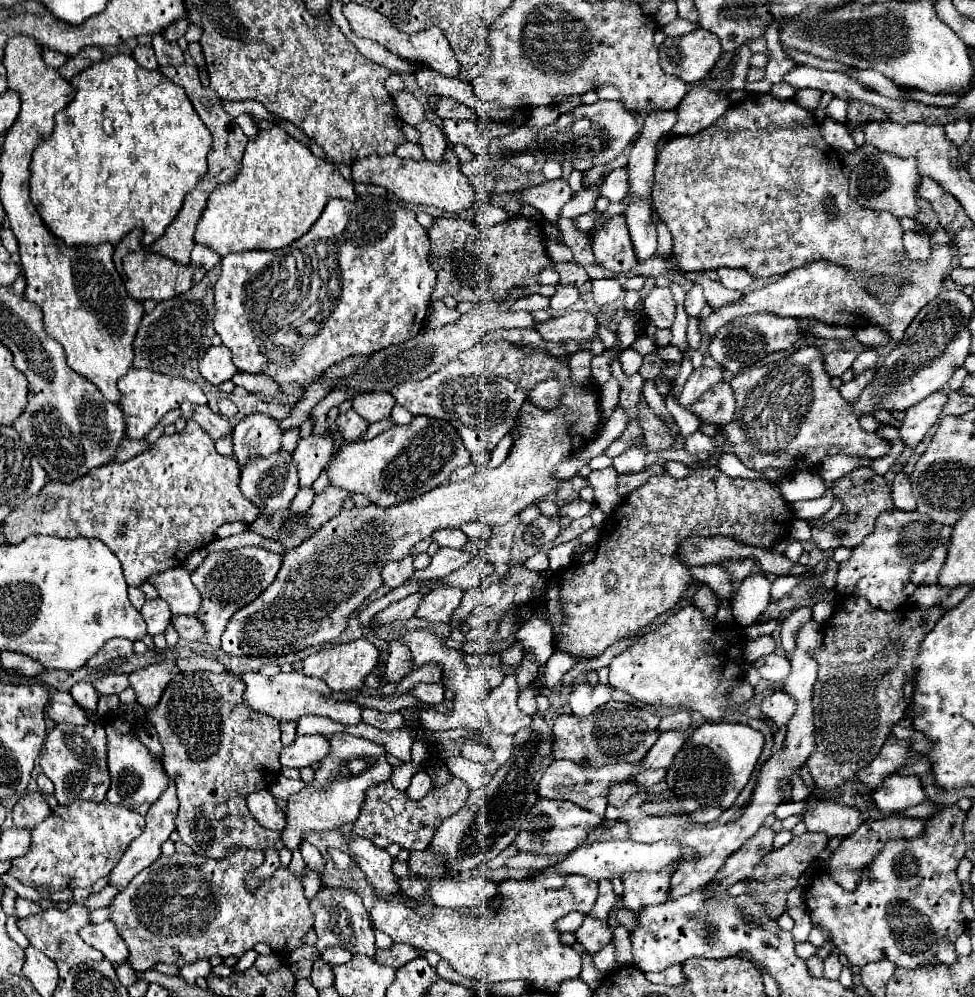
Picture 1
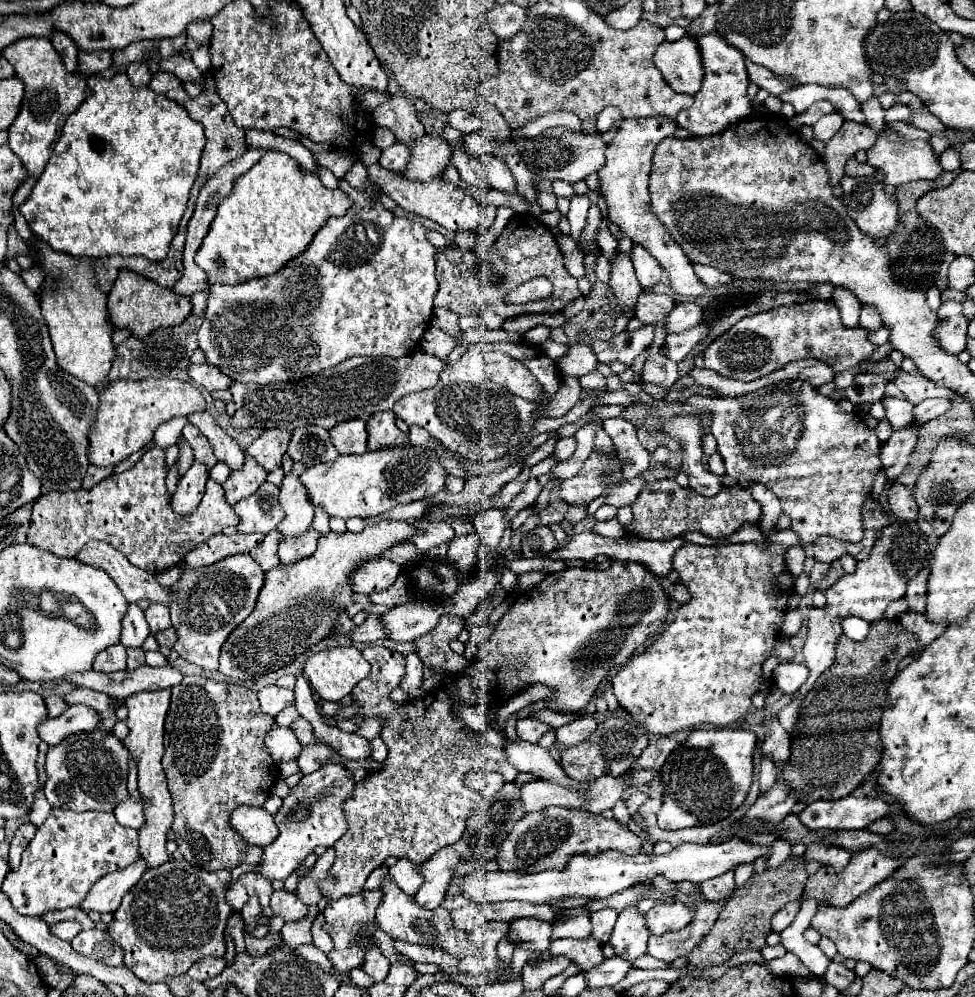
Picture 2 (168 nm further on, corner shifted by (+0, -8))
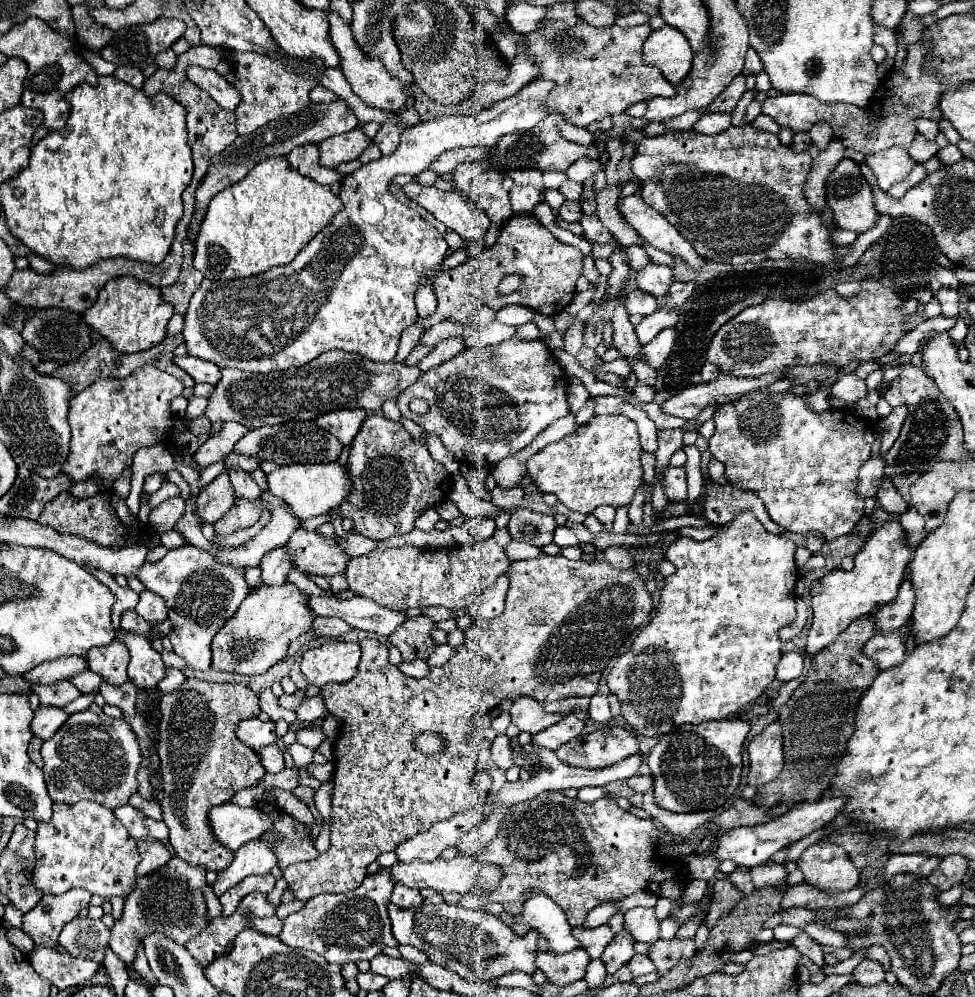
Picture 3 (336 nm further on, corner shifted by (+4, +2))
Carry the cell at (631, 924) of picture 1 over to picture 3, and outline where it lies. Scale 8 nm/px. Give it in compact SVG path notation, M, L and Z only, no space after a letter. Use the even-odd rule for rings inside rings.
M675 937L667 941L659 939L655 945L651 945L649 953L659 975L665 975L673 965L693 955L695 955L695 939L675 939Z

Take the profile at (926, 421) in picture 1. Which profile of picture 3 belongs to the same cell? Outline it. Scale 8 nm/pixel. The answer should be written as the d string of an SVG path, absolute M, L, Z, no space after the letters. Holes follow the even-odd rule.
M871 457L861 469L859 469L859 481L857 481L857 495L867 499L875 497L879 485L883 481L883 457Z

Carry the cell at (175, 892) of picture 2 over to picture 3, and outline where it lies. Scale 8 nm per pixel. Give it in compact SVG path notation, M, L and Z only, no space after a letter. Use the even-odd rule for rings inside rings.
M171 857L169 863L147 875L139 877L139 885L135 887L135 893L127 897L125 909L123 909L123 919L117 921L111 929L111 939L109 947L127 963L131 965L135 959L137 951L137 941L143 941L143 933L147 929L163 929L169 937L175 937L181 945L189 941L189 937L195 937L199 929L207 923L207 905L201 887L205 885L205 869L203 867L191 867L179 857Z

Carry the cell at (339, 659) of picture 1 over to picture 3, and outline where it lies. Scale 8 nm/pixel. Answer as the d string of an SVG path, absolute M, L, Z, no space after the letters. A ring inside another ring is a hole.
M333 641L309 649L301 657L301 671L307 681L315 687L327 683L345 683L353 677L355 667L361 659L359 643Z

